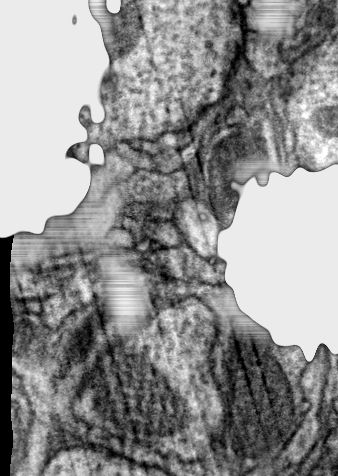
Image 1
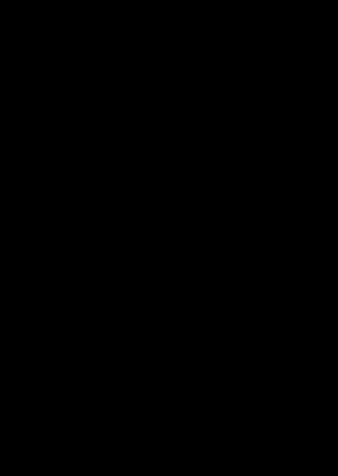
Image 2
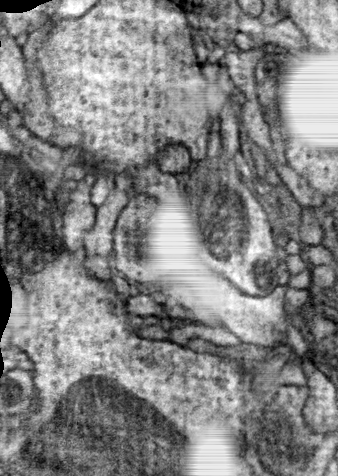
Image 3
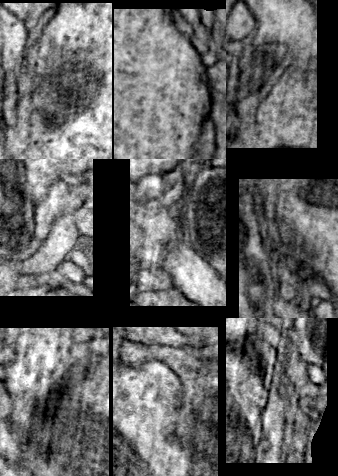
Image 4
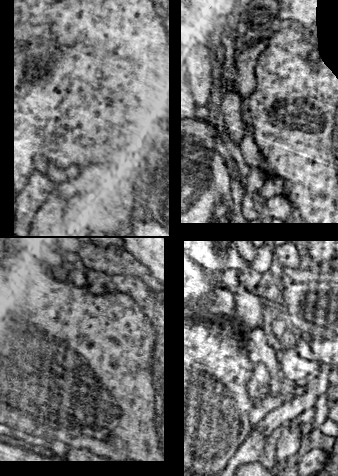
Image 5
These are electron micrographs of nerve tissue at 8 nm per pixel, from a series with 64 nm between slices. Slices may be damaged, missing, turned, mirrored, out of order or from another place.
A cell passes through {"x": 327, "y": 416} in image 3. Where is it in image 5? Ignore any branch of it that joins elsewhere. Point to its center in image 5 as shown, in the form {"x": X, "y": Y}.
{"x": 260, "y": 385}

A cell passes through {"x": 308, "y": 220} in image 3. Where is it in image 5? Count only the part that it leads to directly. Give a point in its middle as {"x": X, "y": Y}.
{"x": 279, "y": 208}

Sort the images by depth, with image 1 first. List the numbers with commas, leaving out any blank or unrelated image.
1, 4, 5, 3

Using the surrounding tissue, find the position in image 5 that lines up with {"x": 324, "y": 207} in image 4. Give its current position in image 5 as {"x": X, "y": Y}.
{"x": 286, "y": 129}

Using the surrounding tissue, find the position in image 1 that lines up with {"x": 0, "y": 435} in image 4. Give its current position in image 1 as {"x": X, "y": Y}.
{"x": 33, "y": 368}

